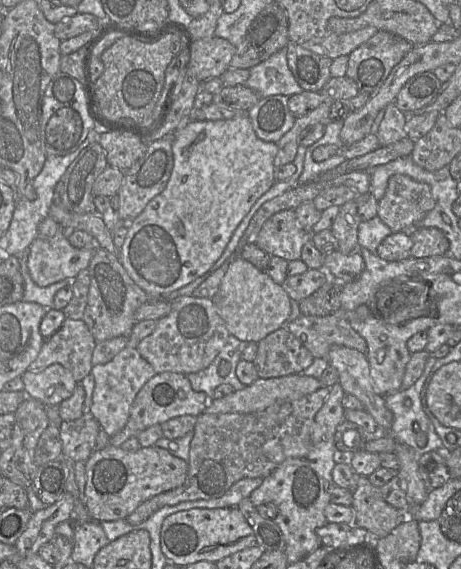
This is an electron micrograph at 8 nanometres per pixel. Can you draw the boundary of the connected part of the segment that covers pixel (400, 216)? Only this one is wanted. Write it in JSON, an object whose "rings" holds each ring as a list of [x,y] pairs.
{"rings":[[[395,174],[389,178],[385,194],[377,206],[377,216],[381,221],[392,232],[400,232],[404,227],[415,225],[422,220],[435,207],[435,200],[427,184],[403,174]]]}

